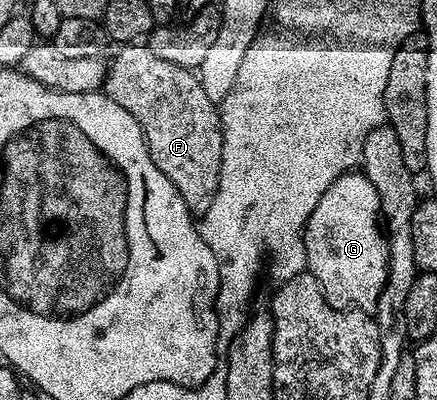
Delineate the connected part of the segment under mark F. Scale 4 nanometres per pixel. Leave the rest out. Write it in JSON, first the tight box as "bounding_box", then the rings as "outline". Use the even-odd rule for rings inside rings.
{"bounding_box":[103,43,224,215],"outline":[[[124,43],[119,46],[116,58],[111,58],[108,74],[104,77],[103,93],[118,107],[126,107],[130,115],[142,127],[144,141],[148,144],[150,159],[178,187],[186,207],[194,215],[202,215],[210,211],[210,203],[214,203],[214,195],[218,195],[218,177],[222,171],[222,139],[224,128],[220,125],[220,111],[217,102],[212,101],[203,90],[199,76],[193,70],[183,69],[174,63],[166,63],[159,55],[150,51],[147,43]]]}

